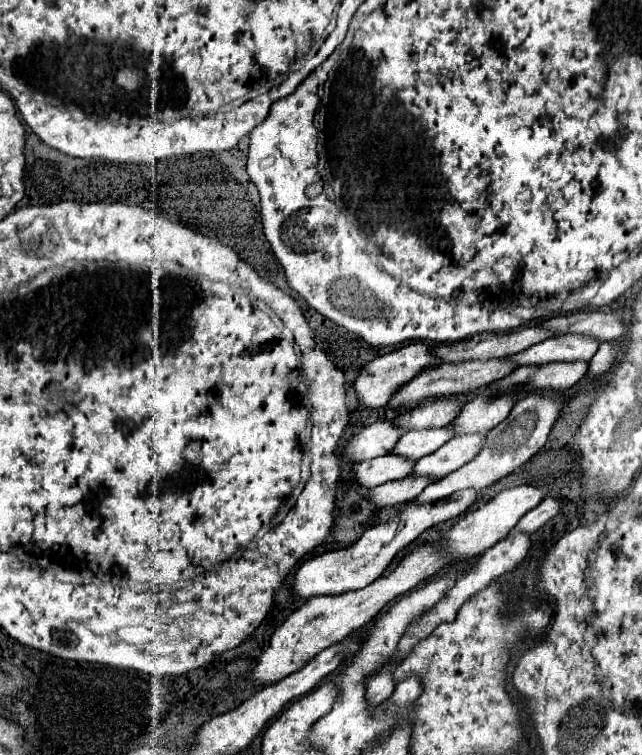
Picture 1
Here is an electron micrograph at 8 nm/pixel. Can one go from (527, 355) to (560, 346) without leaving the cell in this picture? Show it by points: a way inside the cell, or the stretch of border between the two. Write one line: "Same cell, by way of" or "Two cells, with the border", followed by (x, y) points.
Same cell, by way of (539, 356)

